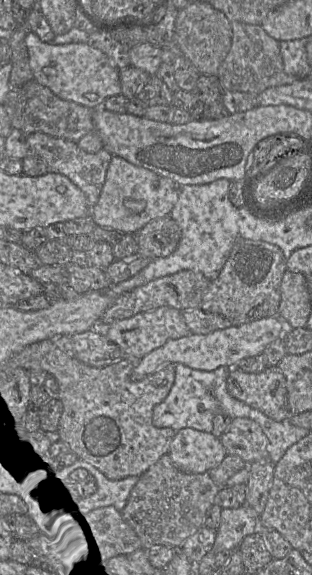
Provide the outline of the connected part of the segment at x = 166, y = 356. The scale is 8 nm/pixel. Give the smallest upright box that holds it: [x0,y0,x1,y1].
[131,317,283,381]

